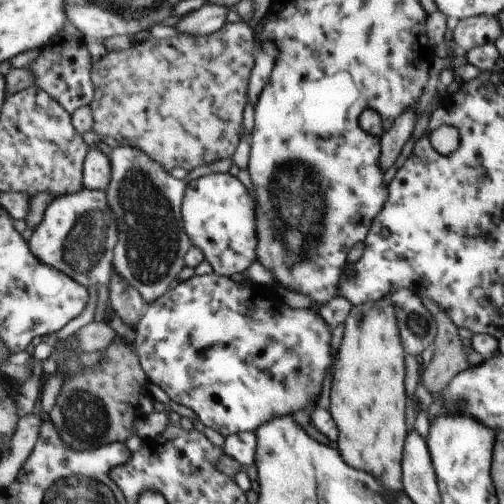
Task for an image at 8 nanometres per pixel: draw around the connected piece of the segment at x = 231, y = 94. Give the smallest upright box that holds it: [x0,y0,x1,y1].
[89,21,256,172]

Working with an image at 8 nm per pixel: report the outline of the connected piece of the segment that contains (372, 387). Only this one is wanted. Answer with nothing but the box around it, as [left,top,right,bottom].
[330,298,408,494]

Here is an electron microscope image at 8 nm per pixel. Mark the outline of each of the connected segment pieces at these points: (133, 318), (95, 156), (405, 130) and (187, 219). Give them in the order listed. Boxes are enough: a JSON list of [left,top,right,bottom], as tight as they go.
[[109,270,146,330],[83,147,112,191],[379,107,416,173],[181,173,257,276]]

